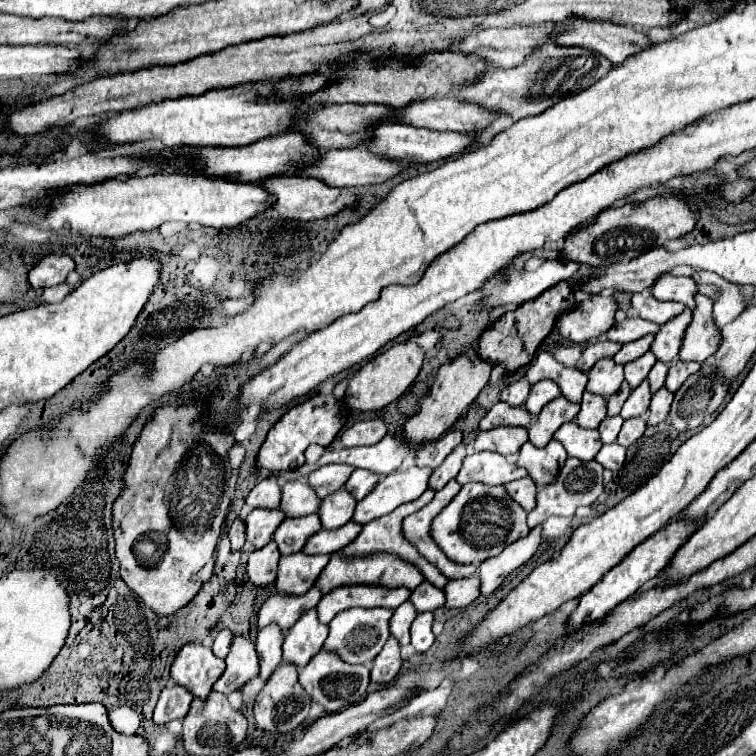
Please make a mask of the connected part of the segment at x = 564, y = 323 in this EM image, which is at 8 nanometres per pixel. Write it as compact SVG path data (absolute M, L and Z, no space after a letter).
M590 294L588 300L582 300L574 310L564 312L558 318L556 330L564 338L582 344L590 338L600 338L602 334L606 334L614 324L616 310L618 302L614 298Z

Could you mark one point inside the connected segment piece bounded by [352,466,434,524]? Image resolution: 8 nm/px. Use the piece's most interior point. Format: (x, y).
(397, 488)

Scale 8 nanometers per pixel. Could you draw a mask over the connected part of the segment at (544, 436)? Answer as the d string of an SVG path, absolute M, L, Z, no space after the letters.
M564 396L548 402L546 408L542 408L536 422L530 426L530 442L538 448L544 448L564 422L570 422L576 418L578 410L580 410L580 404L574 404Z

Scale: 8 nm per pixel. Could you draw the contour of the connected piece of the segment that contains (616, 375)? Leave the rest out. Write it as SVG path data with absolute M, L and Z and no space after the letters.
M604 358L590 370L586 390L592 394L600 394L602 398L608 398L620 388L622 382L624 382L624 368L616 364L612 358Z

